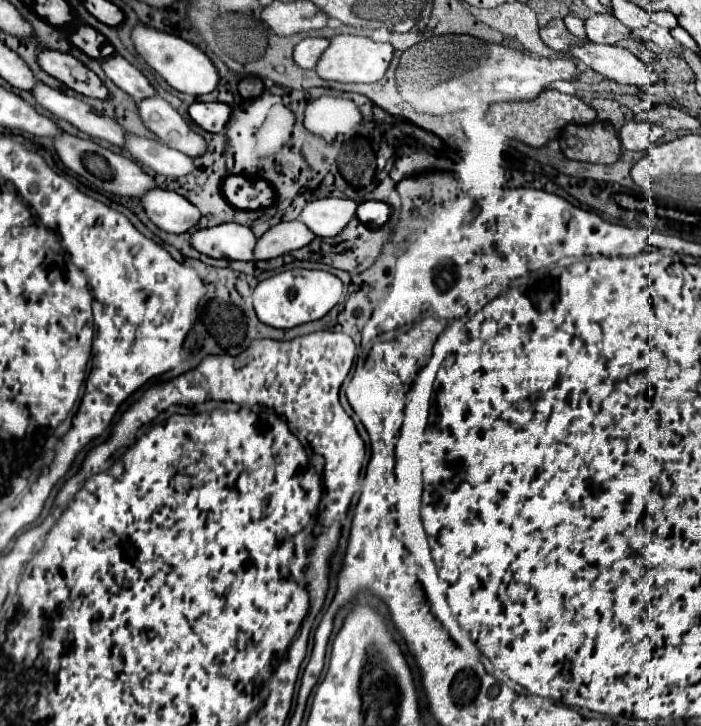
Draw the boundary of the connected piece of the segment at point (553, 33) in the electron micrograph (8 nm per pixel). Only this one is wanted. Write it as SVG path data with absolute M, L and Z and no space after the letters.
M554 19L539 31L540 37L547 46L566 53L573 45L582 45L582 40L568 32L562 19Z

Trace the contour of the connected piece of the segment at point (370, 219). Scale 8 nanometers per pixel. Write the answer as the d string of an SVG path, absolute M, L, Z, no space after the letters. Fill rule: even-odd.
M366 200L362 204L358 204L356 208L356 216L360 222L368 224L368 226L382 226L388 218L390 218L392 210L388 204L384 202L374 202L374 200Z

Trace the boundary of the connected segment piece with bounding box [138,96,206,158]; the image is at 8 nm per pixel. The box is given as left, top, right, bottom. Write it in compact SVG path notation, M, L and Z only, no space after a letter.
M150 96L138 102L138 114L144 126L166 146L184 152L186 156L200 156L206 144L190 130L184 118L160 96Z

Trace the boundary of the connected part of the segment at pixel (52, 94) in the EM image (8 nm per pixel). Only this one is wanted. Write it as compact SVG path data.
M36 82L36 88L32 88L30 92L42 108L52 112L60 120L70 122L80 132L84 132L92 138L106 140L114 146L124 144L126 132L120 128L120 124L116 120L108 118L106 114L100 114L100 112L92 110L86 102L82 102L78 98L72 98L72 96L66 96L64 92L54 90L54 88L50 88L42 82Z

